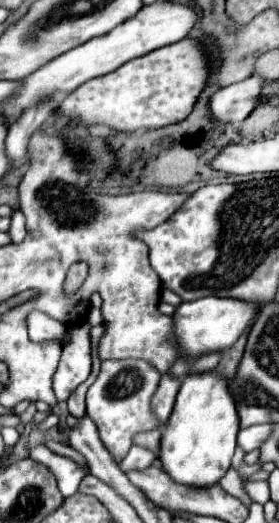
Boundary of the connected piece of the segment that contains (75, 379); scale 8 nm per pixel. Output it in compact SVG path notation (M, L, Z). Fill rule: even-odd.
M78 325L72 329L68 345L62 349L62 359L54 373L54 393L58 401L66 401L70 393L90 375L90 325Z

